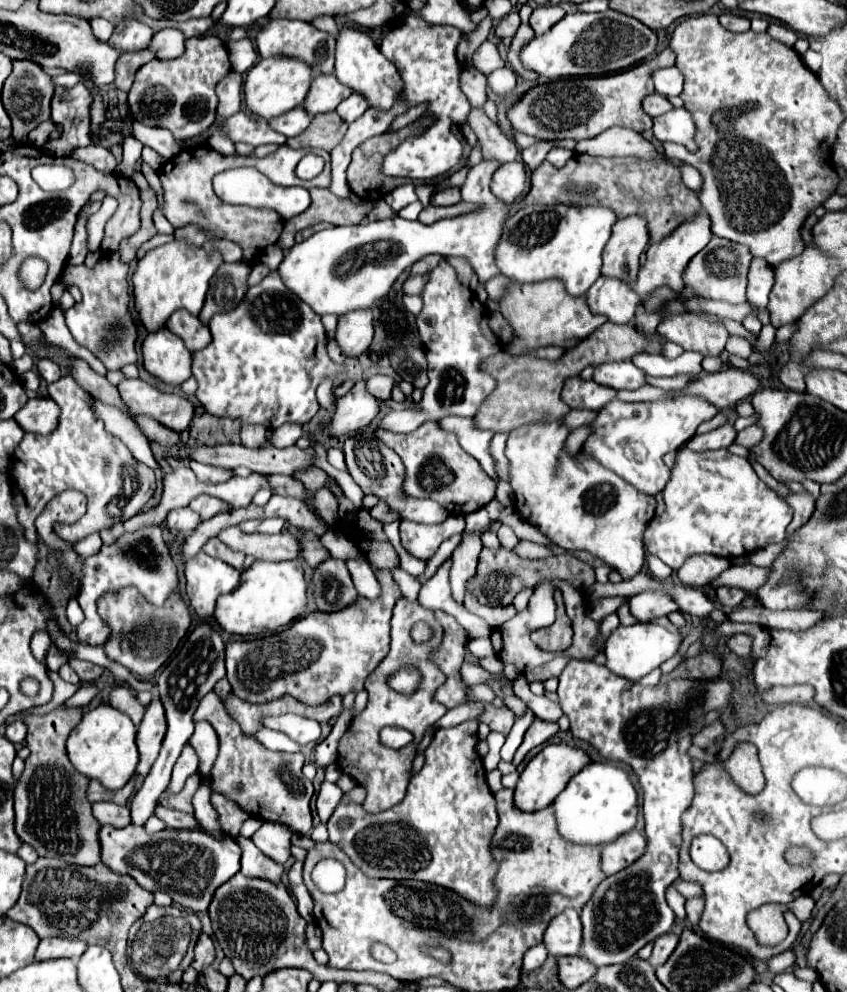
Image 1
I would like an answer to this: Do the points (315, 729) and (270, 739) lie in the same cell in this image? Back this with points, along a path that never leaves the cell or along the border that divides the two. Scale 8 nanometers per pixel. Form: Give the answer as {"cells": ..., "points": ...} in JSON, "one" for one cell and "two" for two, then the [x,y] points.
{"cells":"two","points":[[262,726],[285,733],[302,748]]}

